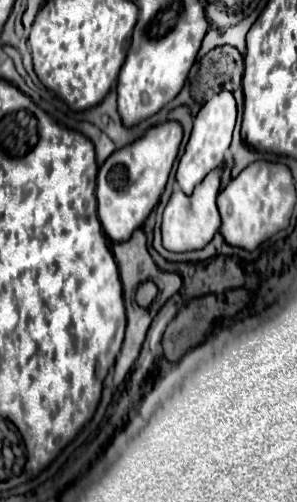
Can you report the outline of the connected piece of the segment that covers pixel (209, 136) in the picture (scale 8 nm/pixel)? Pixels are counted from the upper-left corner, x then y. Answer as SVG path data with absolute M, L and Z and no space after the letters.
M223 90L219 94L215 94L197 114L195 124L193 124L193 132L191 138L187 142L185 154L179 160L179 168L177 168L177 182L181 186L181 190L189 196L193 192L193 188L213 170L219 168L223 164L225 152L231 144L231 134L235 128L235 120L237 120L237 106L235 106L235 98L231 92Z

